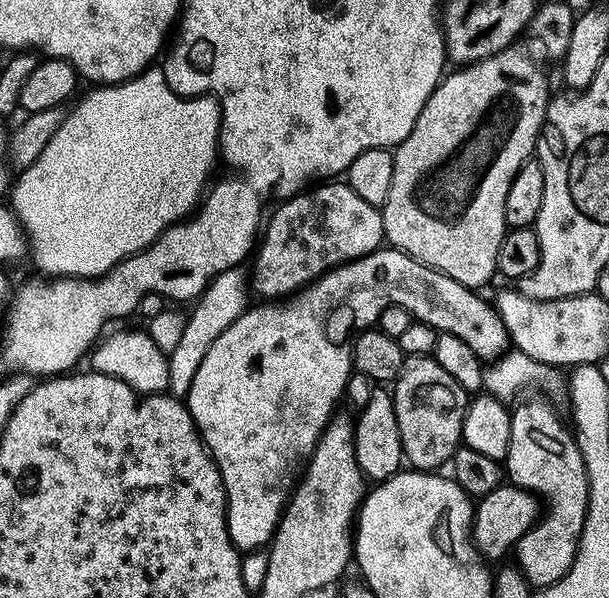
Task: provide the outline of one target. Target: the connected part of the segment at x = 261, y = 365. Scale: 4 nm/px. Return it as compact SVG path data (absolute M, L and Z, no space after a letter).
M380 246L376 252L370 252L361 258L350 260L348 264L339 264L336 268L329 269L325 275L318 276L306 288L299 289L290 298L283 298L278 302L259 302L256 308L248 307L236 318L233 326L229 326L229 330L225 330L225 334L221 334L221 338L217 338L217 342L213 342L213 346L209 346L209 350L205 350L205 358L201 358L201 366L197 366L197 372L193 374L193 382L187 391L185 403L188 410L191 411L191 421L199 429L199 435L203 437L203 445L207 447L212 460L219 468L219 478L223 481L223 489L227 495L229 538L235 543L240 553L251 554L254 553L251 552L254 548L259 548L262 544L263 547L270 545L271 538L275 535L275 527L279 525L279 520L283 517L283 509L287 507L288 499L293 491L293 481L300 469L304 467L305 461L314 452L315 445L323 437L323 431L326 430L328 422L332 416L336 415L338 408L335 407L338 406L339 399L342 398L343 391L347 388L347 379L353 376L350 343L360 330L376 327L379 315L389 307L403 308L410 314L412 321L427 324L434 328L436 333L457 334L457 338L461 338L461 342L465 342L465 346L469 346L469 350L473 350L473 354L477 354L480 361L494 362L508 351L507 331L498 312L488 301L486 304L479 294L465 287L460 280L454 280L446 272L439 272L436 268L425 266L420 260L415 260L409 254L402 252L400 248L390 246Z

